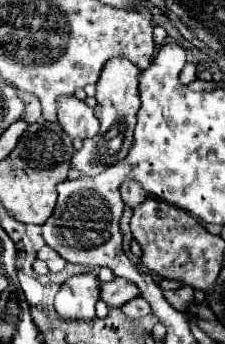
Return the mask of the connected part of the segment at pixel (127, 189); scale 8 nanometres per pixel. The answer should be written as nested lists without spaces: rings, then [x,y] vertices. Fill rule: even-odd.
[[[126,181],[126,183],[122,185],[122,199],[124,199],[126,207],[134,209],[134,205],[144,203],[144,201],[148,199],[148,195],[144,193],[144,189],[140,189],[138,183],[134,183],[134,181]]]

